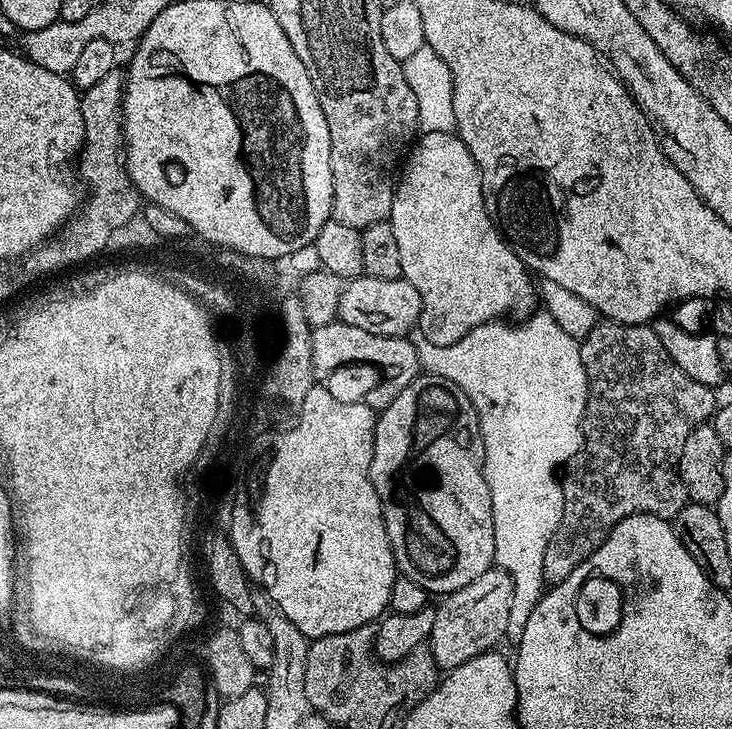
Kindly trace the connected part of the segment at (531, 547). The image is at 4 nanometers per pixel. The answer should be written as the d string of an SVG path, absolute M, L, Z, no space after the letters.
M541 279L538 296L542 308L544 304L549 313L533 311L527 318L516 322L516 325L492 320L470 330L470 334L450 346L438 346L419 334L411 337L421 369L427 375L441 376L454 382L454 386L458 386L462 394L470 398L478 414L484 443L484 477L490 486L494 518L494 564L510 574L514 586L514 594L510 598L510 616L504 631L505 637L509 641L512 639L512 642L519 642L522 638L522 630L526 630L526 622L546 588L542 558L546 558L546 546L554 530L558 530L558 522L562 522L564 505L558 473L584 443L588 379L582 366L580 341L598 323L594 306L590 306L590 302L582 302L582 298L578 298L578 294L573 294L571 290L562 290L558 282Z

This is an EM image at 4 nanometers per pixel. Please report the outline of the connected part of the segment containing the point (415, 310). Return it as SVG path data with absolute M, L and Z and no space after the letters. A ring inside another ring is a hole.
M358 276L347 281L338 302L339 319L343 324L358 326L369 334L383 336L408 336L419 325L422 298L414 286L403 278L378 278ZM412 328L412 330L411 330Z

